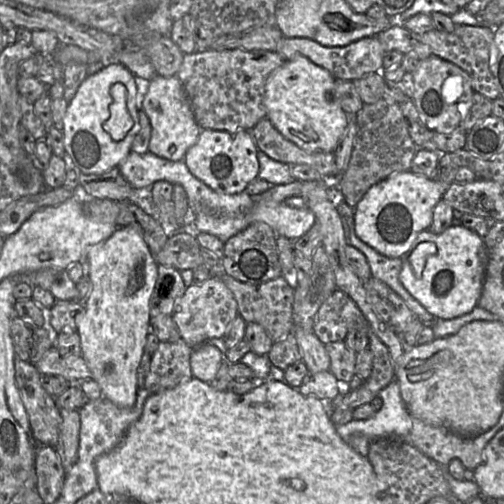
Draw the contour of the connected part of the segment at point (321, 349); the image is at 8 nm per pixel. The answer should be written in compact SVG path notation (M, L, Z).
M295 327L293 333L302 355L302 361L309 372L322 372L330 370L330 359L326 346L313 331L306 331Z

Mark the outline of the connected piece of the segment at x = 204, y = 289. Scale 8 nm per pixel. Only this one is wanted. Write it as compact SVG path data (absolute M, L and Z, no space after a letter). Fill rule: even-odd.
M212 275L200 285L187 287L181 300L175 305L172 318L181 339L195 348L213 338L223 338L231 322L238 315L237 301L220 276Z

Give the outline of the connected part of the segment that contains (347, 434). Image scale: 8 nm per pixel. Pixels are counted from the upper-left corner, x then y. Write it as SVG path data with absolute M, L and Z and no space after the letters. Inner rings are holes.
M394 379L377 397L383 400L383 406L372 417L353 419L336 427L342 440L364 457L368 456L372 439L386 438L411 444L412 415L402 399L399 382ZM355 432L362 436L353 435Z

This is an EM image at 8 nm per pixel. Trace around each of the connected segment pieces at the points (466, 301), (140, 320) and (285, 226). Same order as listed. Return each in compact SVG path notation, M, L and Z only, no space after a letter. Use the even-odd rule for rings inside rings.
M452 224L440 234L422 231L402 259L400 282L435 318L453 319L478 305L486 269L486 249L483 238L476 232L461 224Z
M130 223L129 225L118 227L108 239L90 246L86 261L89 264L88 277L92 283L92 290L84 303L83 311L76 317L77 333L80 337L82 357L92 373L92 379L100 386L102 396L119 407L132 408L137 398L137 371L144 352L147 335L150 332L150 300L158 277L158 264L155 260L155 256L142 236L141 228L137 223Z
M254 199L252 222L266 223L277 235L285 236L293 242L312 228L316 218L307 207L294 208L284 202Z

